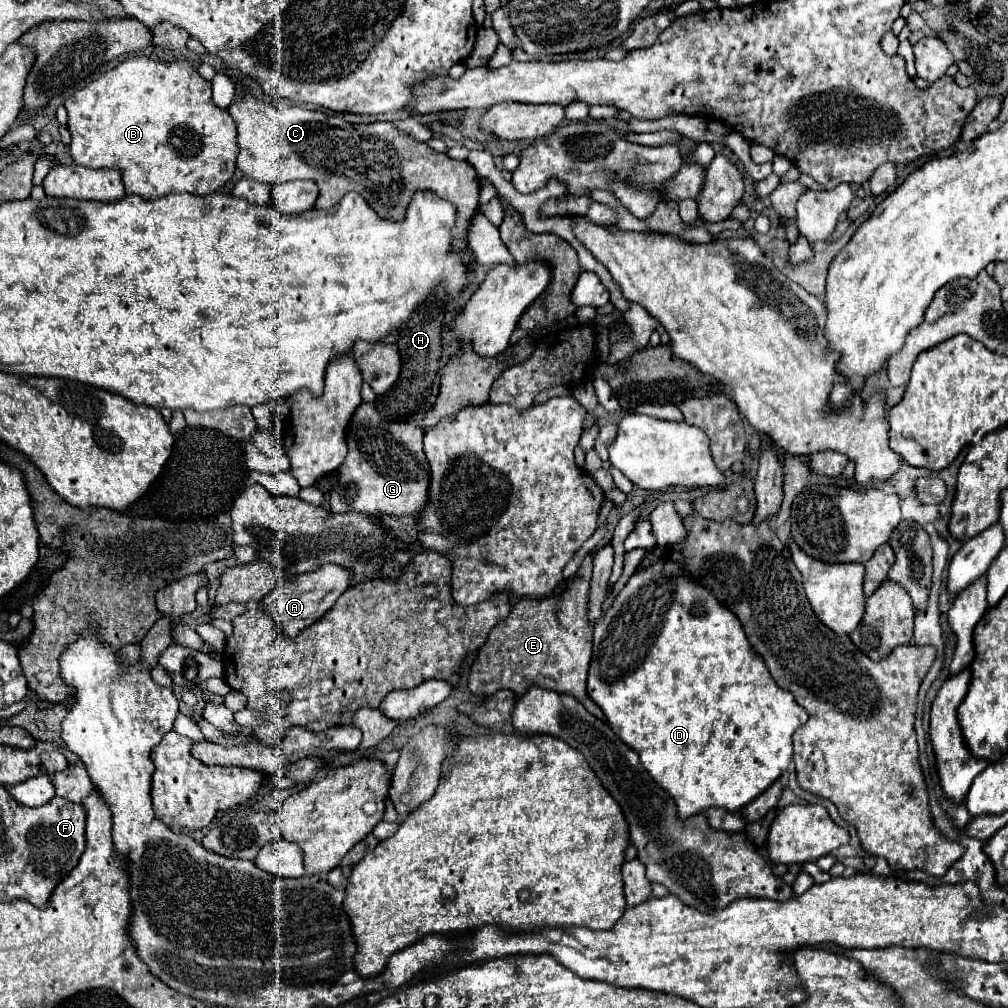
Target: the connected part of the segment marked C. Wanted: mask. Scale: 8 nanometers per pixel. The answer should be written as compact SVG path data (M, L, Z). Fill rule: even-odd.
M252 97L242 101L234 101L228 107L230 117L236 123L238 131L238 159L236 165L240 171L262 183L280 183L284 179L312 179L316 181L320 195L316 201L316 209L334 207L346 193L360 193L366 203L384 219L400 221L406 215L406 209L416 191L434 191L440 199L450 201L456 207L456 225L452 227L452 247L450 251L464 251L468 247L468 229L472 217L478 211L480 197L480 177L476 169L468 161L450 159L446 153L432 151L426 143L412 139L410 135L398 131L392 123L368 123L368 125L352 125L344 121L340 115L294 107L286 103L264 103Z

